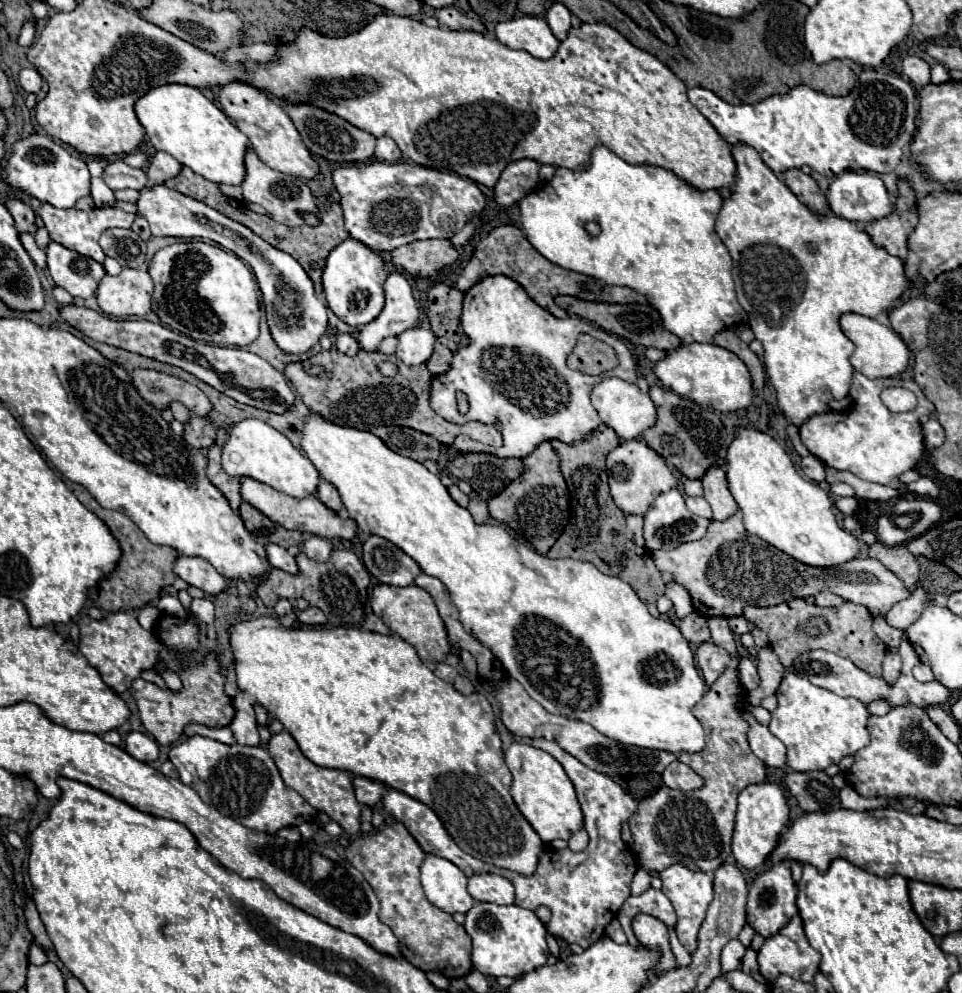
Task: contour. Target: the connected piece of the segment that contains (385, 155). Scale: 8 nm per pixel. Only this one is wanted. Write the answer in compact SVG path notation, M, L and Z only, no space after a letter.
M380 137L376 143L376 157L378 157L380 161L392 163L392 161L402 159L402 151L398 149L398 145L396 145L390 137Z

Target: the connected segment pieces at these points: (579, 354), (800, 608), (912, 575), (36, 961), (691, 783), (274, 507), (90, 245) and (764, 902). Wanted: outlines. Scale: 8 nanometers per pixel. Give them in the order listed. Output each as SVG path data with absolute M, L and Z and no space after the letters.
M580 335L574 351L568 357L568 367L588 373L588 375L602 375L618 365L616 353L610 345L592 335Z
M792 599L776 607L746 607L744 617L762 629L780 663L788 669L794 659L804 651L826 649L840 657L850 659L856 667L872 673L872 677L882 677L882 661L886 655L886 645L872 631L872 613L864 605L842 603L840 607L818 607L808 605L804 599Z
M872 543L868 549L868 555L872 559L878 559L880 563L884 563L896 577L900 577L908 589L914 589L918 583L918 575L920 575L920 567L916 563L916 557L904 547L888 547L888 545L876 545Z
M32 945L30 947L30 955L28 955L28 961L32 963L32 965L44 965L48 959L46 959L46 953L44 953L44 949L40 947L40 945Z
M680 761L670 763L662 773L662 779L670 789L680 789L680 791L694 791L704 785L704 779L694 769L690 769Z
M240 477L240 495L242 495L244 501L248 501L260 513L264 513L266 517L270 517L272 521L276 521L278 525L282 525L286 529L312 533L312 535L318 535L318 537L324 537L324 539L332 539L332 537L352 539L358 531L354 521L340 519L334 511L330 511L326 505L322 505L316 495L310 495L306 499L296 499L296 497L284 495L284 493L280 493L280 491L268 487L268 485L260 485L260 481L252 481L250 477Z
M42 203L38 209L38 215L42 217L50 239L60 243L66 249L72 249L84 257L92 257L94 261L102 263L106 259L106 255L102 253L100 245L98 245L98 237L110 229L110 227L130 227L134 221L134 215L124 213L118 207L104 207L104 209L90 209L90 211L76 211L76 209L58 209L54 205Z
M788 861L774 863L768 871L762 871L750 885L748 905L746 905L746 915L748 915L746 921L756 929L756 933L770 937L776 931L780 931L780 927L784 927L788 923L786 911L792 909L792 915L798 913L796 897L798 897L798 893L796 893L796 883L794 883L792 873L790 873L790 863Z

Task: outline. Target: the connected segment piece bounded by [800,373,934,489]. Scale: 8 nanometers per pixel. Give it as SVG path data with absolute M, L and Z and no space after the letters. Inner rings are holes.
M854 373L850 399L856 403L848 411L828 411L822 415L810 417L800 427L800 437L804 447L818 457L824 465L838 471L850 471L856 477L894 489L902 489L900 475L910 471L924 451L924 437L920 429L920 415L934 413L934 405L926 399L922 389L914 381L902 379L868 379L860 373ZM888 387L906 387L918 399L916 409L906 413L892 413L880 399L880 393Z

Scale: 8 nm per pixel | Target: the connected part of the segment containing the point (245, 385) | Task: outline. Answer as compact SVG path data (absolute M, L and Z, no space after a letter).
M64 305L60 307L60 317L70 323L74 329L84 333L86 337L94 341L102 341L156 361L164 361L170 365L176 365L204 383L212 385L214 389L222 391L224 395L236 399L238 403L246 403L264 411L274 411L274 413L284 413L292 407L294 403L294 393L288 387L284 375L276 371L268 361L262 357L248 353L244 349L228 349L228 347L216 347L216 345L204 345L198 343L182 333L176 333L172 329L162 327L160 323L150 323L150 321L118 321L118 319L108 319L106 315L100 315L84 305Z

